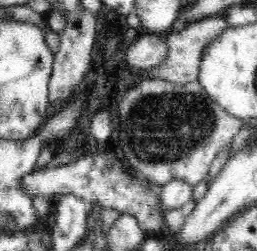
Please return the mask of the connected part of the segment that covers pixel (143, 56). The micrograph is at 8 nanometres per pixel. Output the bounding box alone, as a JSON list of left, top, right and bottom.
[124,32,166,71]

